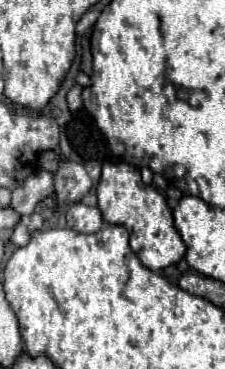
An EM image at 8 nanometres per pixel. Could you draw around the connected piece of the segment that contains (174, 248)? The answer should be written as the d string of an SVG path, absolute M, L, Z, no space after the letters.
M126 161L104 163L96 193L98 209L102 211L104 221L110 225L124 225L128 229L130 247L138 253L142 265L152 271L160 271L184 257L186 245L174 227L174 217L170 207L166 205L166 199L152 185L142 183L138 167Z

